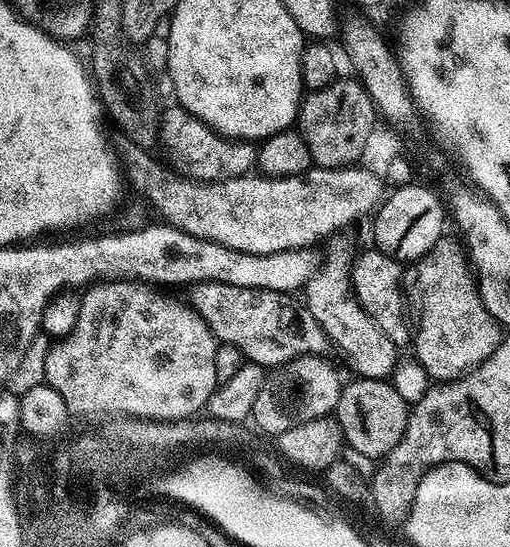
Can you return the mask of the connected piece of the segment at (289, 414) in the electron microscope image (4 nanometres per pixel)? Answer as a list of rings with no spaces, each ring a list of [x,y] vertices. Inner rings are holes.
[[[302,355],[268,370],[267,380],[253,404],[250,422],[264,436],[278,437],[293,429],[293,425],[305,425],[305,421],[328,418],[339,400],[341,378],[335,372],[334,365],[326,363],[327,361],[322,355]]]

